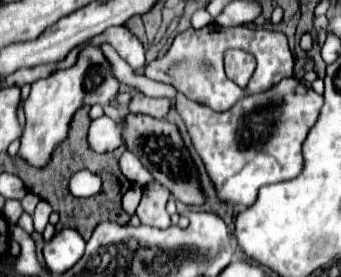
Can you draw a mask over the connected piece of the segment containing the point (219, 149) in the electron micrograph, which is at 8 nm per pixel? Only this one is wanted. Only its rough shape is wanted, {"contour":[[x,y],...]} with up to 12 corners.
{"contour":[[287,77],[223,113],[175,107],[219,197],[301,173],[323,95]]}

